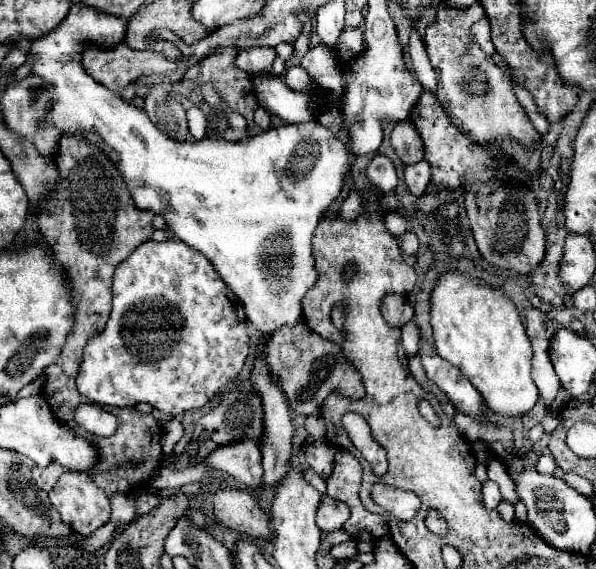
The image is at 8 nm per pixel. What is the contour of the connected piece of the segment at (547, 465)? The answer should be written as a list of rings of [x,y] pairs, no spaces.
[[[545,455],[538,459],[537,470],[543,474],[554,475],[556,463],[552,456]]]

